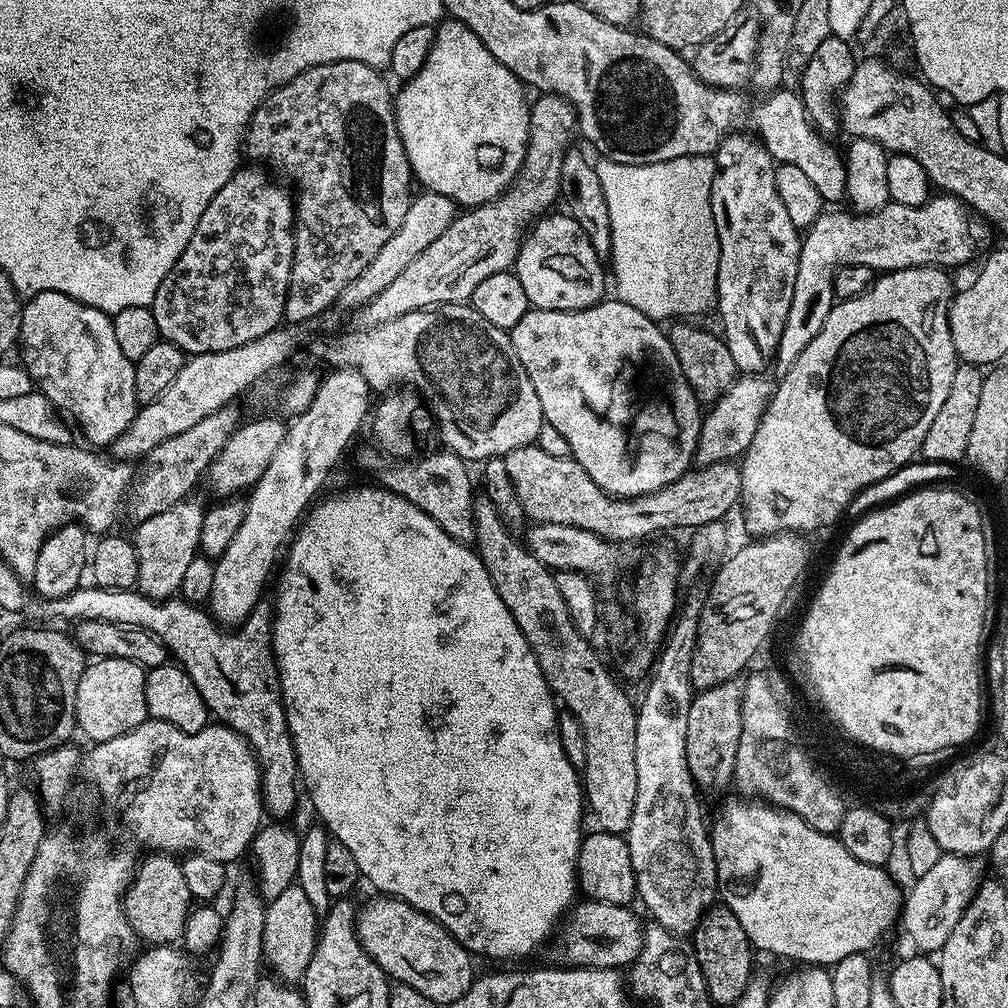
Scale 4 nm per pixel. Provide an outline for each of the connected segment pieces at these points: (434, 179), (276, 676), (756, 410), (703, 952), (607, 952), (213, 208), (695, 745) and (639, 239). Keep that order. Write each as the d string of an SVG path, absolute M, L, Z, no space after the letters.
M451 18L445 19L439 27L435 29L436 37L432 43L430 54L422 66L422 70L418 70L418 74L401 87L404 88L401 92L397 91L395 93L394 111L396 113L396 125L398 126L398 134L402 138L402 146L406 150L408 164L412 167L413 177L419 183L421 180L424 183L423 187L427 191L448 196L458 206L471 210L496 200L503 192L508 191L512 187L516 177L519 176L520 170L524 166L526 150L528 149L531 112L530 96L527 96L529 93L526 91L525 85L521 84L520 79L510 70L506 70L506 66L502 66L502 62L498 62L498 58L494 58L494 54L490 54L490 50L486 50L486 46L482 46L482 40L474 34L473 30L468 29L462 22Z
M81 586L65 596L58 596L47 601L48 612L52 616L61 616L64 620L79 622L82 620L106 620L115 624L137 624L142 629L158 637L169 653L178 661L188 677L198 686L198 694L206 702L209 713L217 721L234 729L240 736L245 736L256 761L260 764L260 786L262 803L269 813L288 812L296 804L298 792L298 769L296 751L292 735L288 729L288 713L284 711L284 697L280 694L280 671L276 668L276 655L272 649L273 609L261 602L245 617L243 623L225 630L214 619L211 611L204 612L199 603L189 602L184 598L153 598L145 596L139 590L117 590Z
M740 374L732 385L703 413L700 421L700 437L696 443L695 463L700 466L717 464L723 460L735 461L743 457L754 442L758 422L766 410L774 391L774 380L768 374Z
M713 906L704 913L700 925L690 937L696 961L702 970L704 980L708 983L708 996L717 1006L731 1006L735 1000L748 989L753 979L752 955L754 949L748 943L746 930L742 930L742 922L734 918L734 914L723 906Z
M591 899L581 902L583 903L577 903L569 911L568 918L571 920L563 923L559 933L560 946L564 949L563 963L569 967L598 969L630 966L641 952L644 922L641 922L632 911L634 909L628 906Z
M241 167L230 182L210 198L210 206L206 206L202 218L198 218L198 226L194 226L186 250L182 250L170 274L166 274L158 290L152 293L150 307L154 322L158 322L160 339L168 340L186 354L201 356L207 352L234 350L281 327L296 245L294 200L289 189L287 192L271 184L269 173L264 172Z
M735 679L727 680L713 688L697 691L692 697L687 715L685 754L688 770L701 789L722 787L728 779L733 779L736 771L745 693L745 689L736 683Z
M687 156L657 164L597 161L594 167L598 182L602 182L602 194L606 194L606 210L610 210L610 276L616 279L615 299L657 322L696 318L692 316L711 309L720 257L710 210L715 159Z

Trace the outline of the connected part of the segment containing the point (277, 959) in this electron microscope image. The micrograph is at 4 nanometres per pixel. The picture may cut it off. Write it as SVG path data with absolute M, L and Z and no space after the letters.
M289 884L278 898L267 901L265 907L265 930L263 942L263 959L272 963L277 977L284 982L296 982L303 977L306 966L316 948L318 935L318 914L314 906L310 906L310 898L306 898L305 891L300 885Z

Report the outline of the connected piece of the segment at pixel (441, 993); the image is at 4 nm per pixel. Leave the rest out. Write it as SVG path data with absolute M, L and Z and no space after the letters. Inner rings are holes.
M387 894L375 895L368 904L359 907L356 931L363 948L375 958L389 979L413 986L438 1006L456 1001L475 979L468 949L462 947L438 920L405 900Z

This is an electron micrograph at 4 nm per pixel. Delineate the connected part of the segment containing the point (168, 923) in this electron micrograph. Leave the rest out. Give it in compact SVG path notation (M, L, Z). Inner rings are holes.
M152 852L147 856L149 857L145 861L143 859L139 863L136 875L124 893L124 913L137 937L145 936L148 942L176 942L176 939L179 941L183 937L184 925L188 922L190 905L194 900L186 882L183 865L171 853Z

